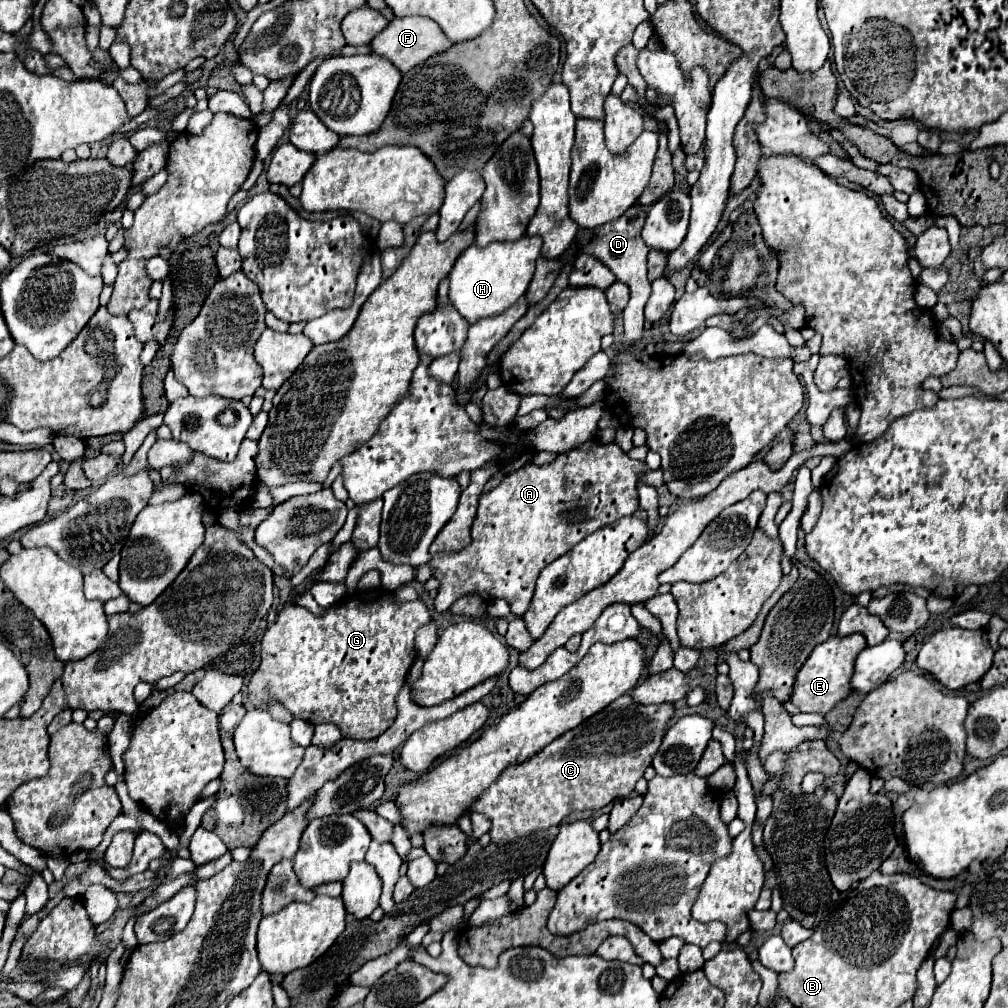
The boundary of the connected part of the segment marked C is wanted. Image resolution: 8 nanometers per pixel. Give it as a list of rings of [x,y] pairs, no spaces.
[[[624,694],[612,704],[608,704],[602,712],[590,716],[586,722],[558,736],[554,742],[532,754],[522,764],[510,764],[506,770],[502,770],[502,774],[490,784],[490,788],[486,788],[470,804],[468,812],[484,814],[490,820],[490,838],[494,844],[510,844],[522,836],[530,836],[538,830],[546,830],[550,826],[560,824],[572,810],[600,810],[616,798],[626,798],[634,792],[636,782],[650,766],[672,714],[672,704],[642,706],[634,704],[630,694]]]

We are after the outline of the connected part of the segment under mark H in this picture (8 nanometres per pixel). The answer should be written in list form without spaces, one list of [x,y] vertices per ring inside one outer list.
[[[522,236],[516,242],[492,242],[488,248],[478,248],[472,244],[460,254],[450,272],[450,302],[470,324],[504,312],[526,292],[534,274],[534,262],[540,256],[540,248],[542,240],[538,236]]]

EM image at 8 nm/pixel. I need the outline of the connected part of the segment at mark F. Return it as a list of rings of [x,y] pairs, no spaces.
[[[424,16],[394,18],[388,24],[388,28],[384,28],[384,32],[380,32],[380,36],[376,36],[376,40],[372,40],[372,50],[376,54],[392,60],[392,64],[396,68],[400,68],[400,72],[408,72],[410,68],[418,66],[420,62],[424,62],[432,54],[444,52],[444,48],[450,48],[450,46],[452,46],[452,42],[440,32],[440,26]]]

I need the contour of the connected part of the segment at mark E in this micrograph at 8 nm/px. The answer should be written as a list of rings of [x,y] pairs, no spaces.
[[[850,634],[850,636],[830,636],[826,642],[818,644],[802,668],[798,670],[792,686],[790,700],[800,712],[816,712],[826,714],[830,712],[840,700],[852,694],[852,676],[854,676],[854,660],[866,648],[864,636]]]

